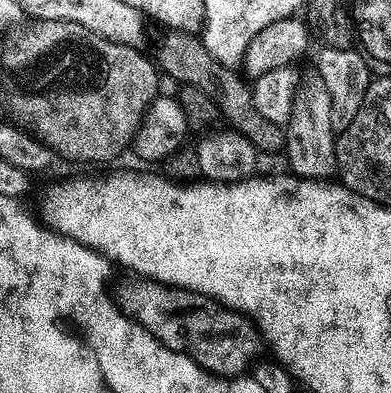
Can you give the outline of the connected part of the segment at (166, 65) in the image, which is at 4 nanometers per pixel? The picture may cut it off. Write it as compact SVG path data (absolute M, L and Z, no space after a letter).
M170 30L166 35L157 55L155 54L156 66L164 74L166 71L171 78L178 79L178 84L199 89L210 104L214 103L221 110L222 117L229 122L226 124L243 137L247 137L258 152L285 151L285 133L282 124L267 121L267 117L260 115L253 104L250 84L240 74L237 76L238 72L234 68L225 67L222 63L218 63L215 57L211 57L211 53L207 53L205 44L196 34Z

